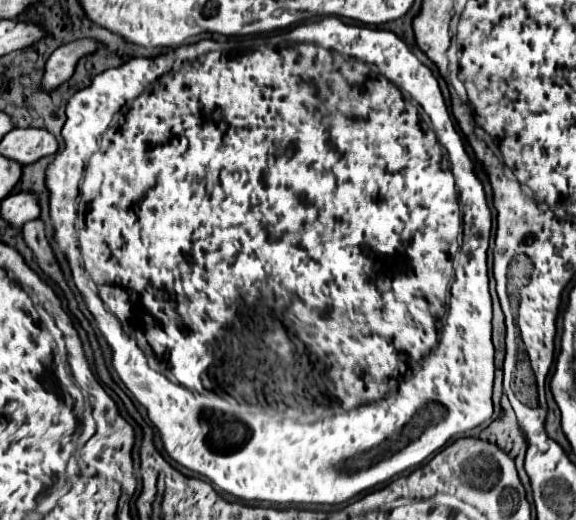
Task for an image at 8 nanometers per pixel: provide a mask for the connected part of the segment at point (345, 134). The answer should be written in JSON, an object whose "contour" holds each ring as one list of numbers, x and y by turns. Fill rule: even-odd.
{"contour":[[330,16,296,26,284,32,284,36,292,38,284,40,270,34,266,38,228,40,224,44,202,40,154,58,132,58,124,66,98,74,92,84,76,92,66,106,68,120,62,128,66,146,48,166,46,186,50,190,54,236,68,258,73,281,114,350,118,376,136,400,148,408,166,452,178,464,204,476,241,501,342,504,408,468,420,466,430,454,446,446,452,436,456,438,492,416,494,348,487,266,492,215,483,185,466,154,464,140,452,124,438,80,394,32,348,26],[346,54,378,66,384,76,374,76,374,70,364,68,362,62,350,62],[62,190,80,191,77,208,62,204],[460,230,462,246,458,252,456,240],[456,254,460,254,458,266,454,268,454,282,450,282]]}

